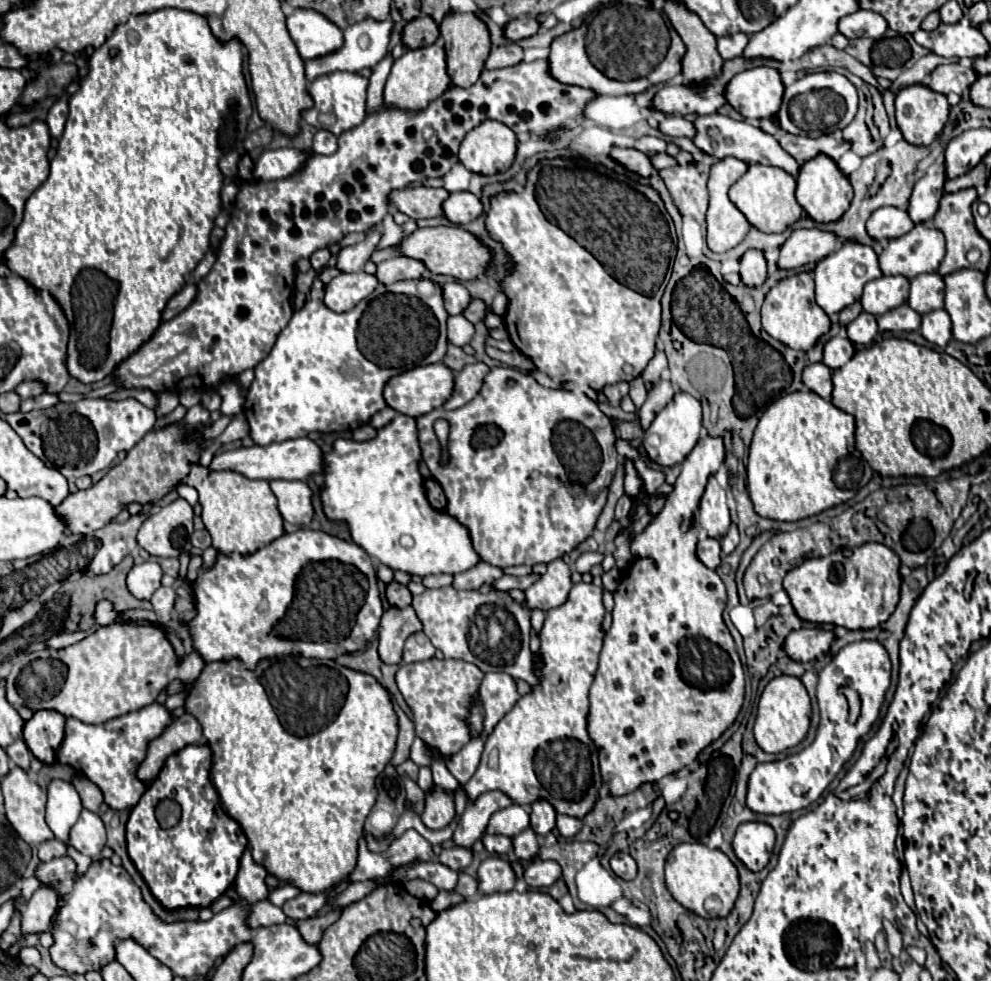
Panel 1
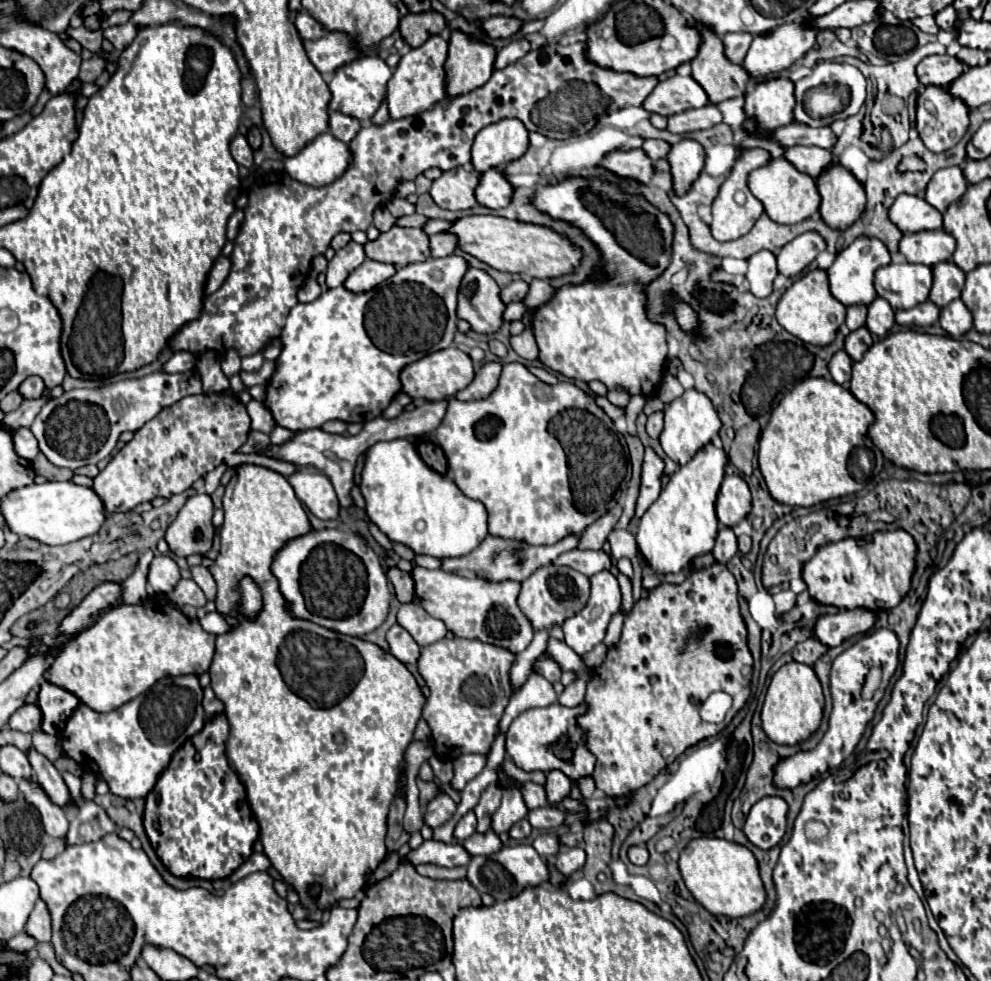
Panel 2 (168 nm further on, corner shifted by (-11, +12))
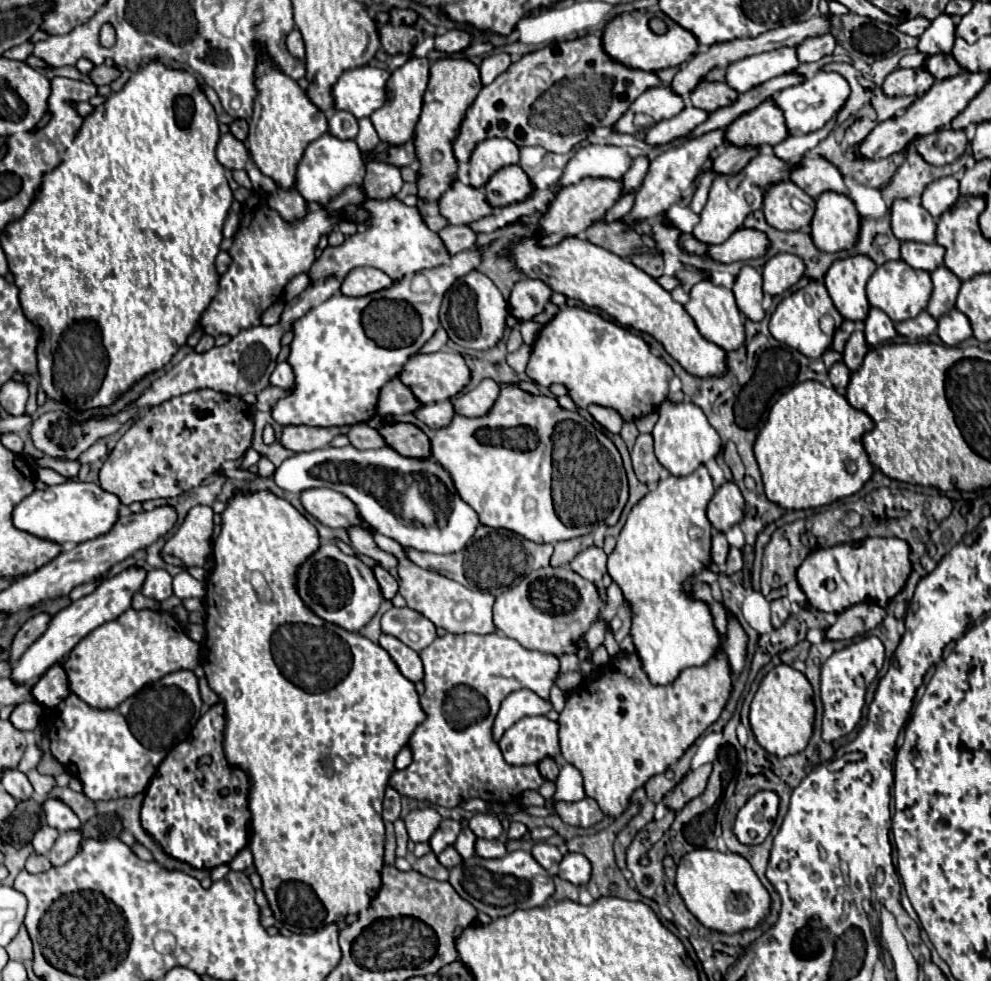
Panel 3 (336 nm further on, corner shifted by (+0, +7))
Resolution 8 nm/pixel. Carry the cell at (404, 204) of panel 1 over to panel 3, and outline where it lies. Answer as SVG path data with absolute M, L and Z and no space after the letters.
M453 180L447 192L437 200L437 206L449 224L469 224L491 214L493 210L485 200L483 188L465 186L459 180Z

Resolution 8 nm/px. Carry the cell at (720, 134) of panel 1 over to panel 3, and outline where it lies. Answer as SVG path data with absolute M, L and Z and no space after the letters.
M803 156L801 162L791 170L789 178L793 184L803 188L813 198L817 198L821 192L827 192L827 190L847 194L841 172L823 156L819 158Z

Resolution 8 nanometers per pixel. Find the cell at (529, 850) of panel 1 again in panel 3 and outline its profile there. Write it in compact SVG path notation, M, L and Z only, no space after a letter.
M535 842L531 848L531 854L545 870L549 870L555 862L559 862L563 858L563 854L555 846L545 844L545 842Z

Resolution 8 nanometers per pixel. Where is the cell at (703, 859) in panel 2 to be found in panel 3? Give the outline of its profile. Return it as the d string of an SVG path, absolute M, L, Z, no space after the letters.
M695 848L679 860L675 884L689 912L703 926L717 932L735 934L755 928L769 914L769 892L759 882L751 864L733 852Z

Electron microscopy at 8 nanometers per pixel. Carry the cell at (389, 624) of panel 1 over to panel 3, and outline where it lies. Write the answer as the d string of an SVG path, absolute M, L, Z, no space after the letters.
M381 634L379 644L381 644L381 648L387 650L387 654L397 664L399 672L405 678L409 678L411 682L419 682L423 678L423 664L415 650L411 650L401 640L397 640L395 636L389 636L389 634Z

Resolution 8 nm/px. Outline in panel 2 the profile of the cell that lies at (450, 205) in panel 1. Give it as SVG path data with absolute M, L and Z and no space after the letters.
M490 169L480 175L480 185L476 187L476 199L480 205L490 209L506 207L512 201L514 187L508 183L504 171Z

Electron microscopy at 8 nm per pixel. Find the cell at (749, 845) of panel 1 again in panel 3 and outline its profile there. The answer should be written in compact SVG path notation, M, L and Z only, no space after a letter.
M763 790L751 796L747 804L739 810L737 820L735 820L733 830L735 830L737 840L747 846L761 844L773 828L777 806L779 806L779 798L775 792Z

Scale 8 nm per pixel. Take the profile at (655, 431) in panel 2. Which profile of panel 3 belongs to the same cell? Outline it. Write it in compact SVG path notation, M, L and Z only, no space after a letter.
M639 434L637 436L635 448L631 450L631 460L633 460L633 470L641 482L653 484L659 480L659 472L663 466L657 462L657 458L653 454L651 434Z

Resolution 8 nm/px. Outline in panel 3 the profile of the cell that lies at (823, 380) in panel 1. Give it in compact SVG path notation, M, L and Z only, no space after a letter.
M835 362L829 370L829 380L837 392L845 394L847 384L849 384L849 368L843 362Z

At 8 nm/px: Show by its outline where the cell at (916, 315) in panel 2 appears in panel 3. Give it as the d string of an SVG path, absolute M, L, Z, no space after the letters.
M925 310L919 316L915 316L915 318L909 318L909 320L903 320L903 322L895 324L895 330L901 336L911 338L911 340L925 338L925 336L933 334L935 328L937 328L937 320L933 316L929 316Z

